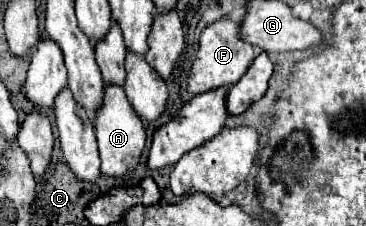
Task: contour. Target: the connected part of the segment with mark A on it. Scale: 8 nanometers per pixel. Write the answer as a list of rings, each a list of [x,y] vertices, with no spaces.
[[[104,85],[104,97],[102,105],[96,109],[94,129],[96,129],[98,153],[102,159],[102,173],[106,177],[122,177],[124,173],[130,173],[140,161],[142,149],[146,145],[146,131],[142,119],[136,115],[132,103],[128,101],[120,85]]]

